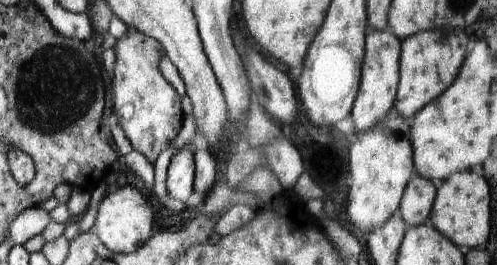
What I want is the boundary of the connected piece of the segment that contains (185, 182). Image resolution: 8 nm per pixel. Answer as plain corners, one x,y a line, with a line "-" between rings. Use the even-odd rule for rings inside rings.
181,148
172,155
167,168
167,191
180,202
185,203
194,192
194,155
194,149

